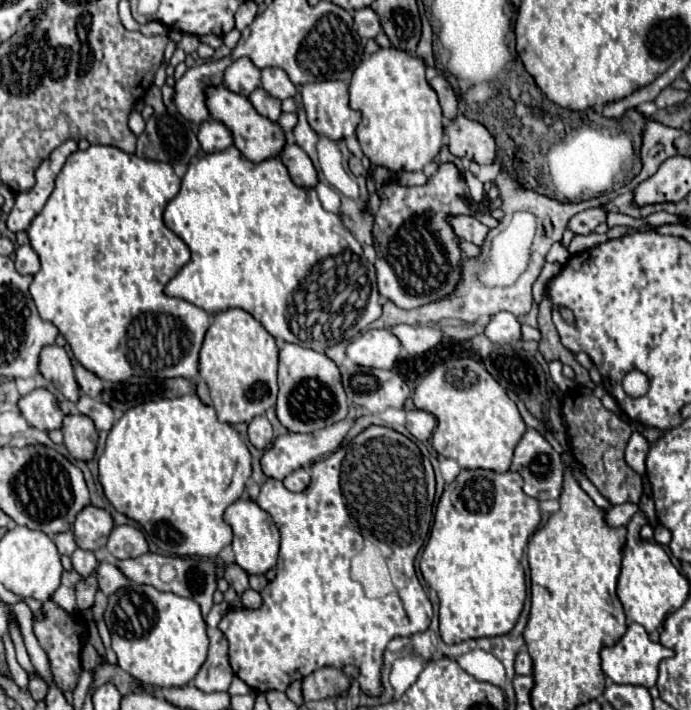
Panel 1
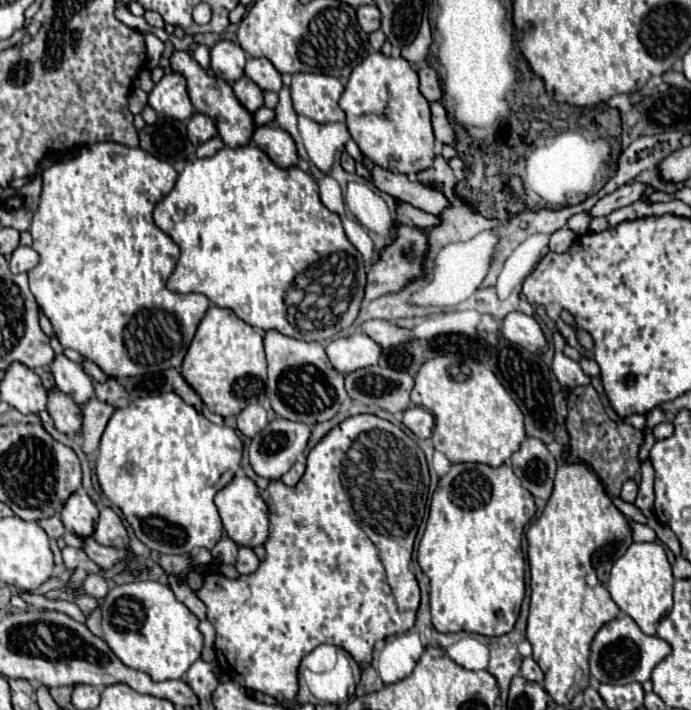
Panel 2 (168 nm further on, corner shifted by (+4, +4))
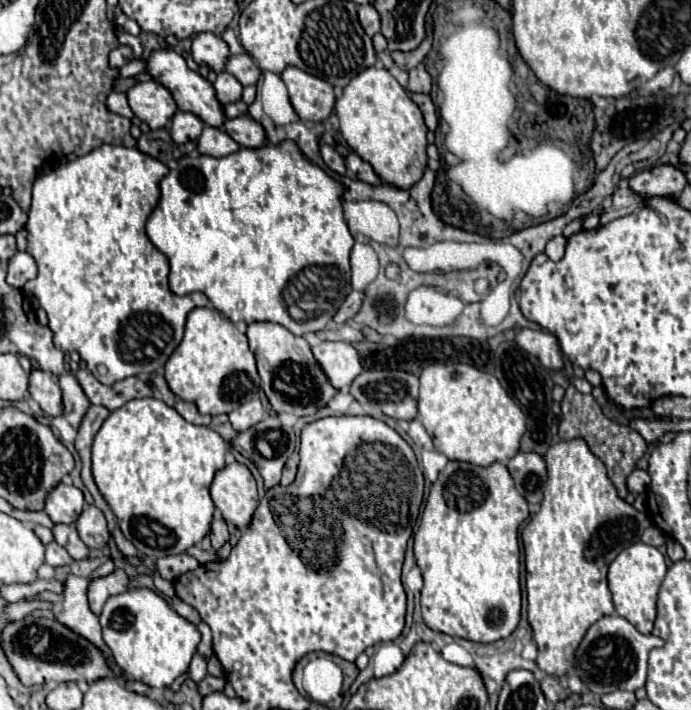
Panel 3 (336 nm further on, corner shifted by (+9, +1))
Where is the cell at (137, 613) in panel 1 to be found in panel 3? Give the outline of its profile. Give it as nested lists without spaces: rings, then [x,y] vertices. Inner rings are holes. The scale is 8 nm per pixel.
[[[134,587],[112,595],[102,613],[102,639],[118,667],[148,687],[170,687],[172,681],[188,671],[188,665],[200,643],[200,631],[194,623],[180,617],[160,595],[146,587]]]

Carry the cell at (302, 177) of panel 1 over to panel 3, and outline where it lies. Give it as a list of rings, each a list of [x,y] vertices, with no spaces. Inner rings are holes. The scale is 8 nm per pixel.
[[[236,117],[228,119],[224,123],[224,131],[242,147],[258,149],[266,141],[266,131],[262,131],[262,125],[250,117]]]

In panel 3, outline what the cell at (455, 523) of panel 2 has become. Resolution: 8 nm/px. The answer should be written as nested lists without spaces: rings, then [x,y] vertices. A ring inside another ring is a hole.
[[[448,461],[434,481],[418,533],[414,535],[414,557],[424,577],[422,617],[432,631],[492,643],[508,637],[521,612],[520,547],[518,528],[528,517],[528,503],[516,491],[506,465],[492,463],[488,469],[462,461]]]

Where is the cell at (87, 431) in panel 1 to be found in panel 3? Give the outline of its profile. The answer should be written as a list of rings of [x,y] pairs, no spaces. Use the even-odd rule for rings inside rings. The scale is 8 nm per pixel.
[[[44,371],[30,373],[30,395],[50,417],[62,415],[62,393],[52,375]]]

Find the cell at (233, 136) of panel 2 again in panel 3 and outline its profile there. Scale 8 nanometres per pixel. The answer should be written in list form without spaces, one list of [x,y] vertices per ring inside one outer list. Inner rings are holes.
[[[174,49],[154,51],[148,59],[148,73],[154,77],[154,81],[162,83],[172,93],[180,111],[190,111],[190,113],[198,115],[210,127],[222,127],[222,123],[226,123],[224,107],[222,107],[222,103],[218,103],[212,83],[208,79],[204,79],[202,75],[198,75],[196,71],[188,69],[186,61]]]

